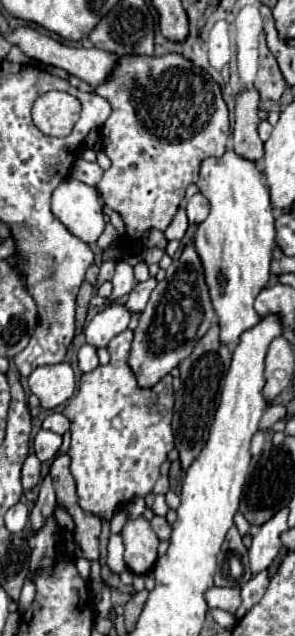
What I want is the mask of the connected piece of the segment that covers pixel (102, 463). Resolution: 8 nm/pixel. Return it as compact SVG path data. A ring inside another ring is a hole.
M125 330L109 342L107 350L111 362L83 374L79 392L63 410L71 422L71 448L67 454L71 456L71 474L77 482L79 506L105 520L111 520L119 506L153 490L153 484L159 478L159 466L173 450L173 378L165 376L151 390L139 388L127 366L131 340L133 332ZM149 398L153 406L149 404Z

